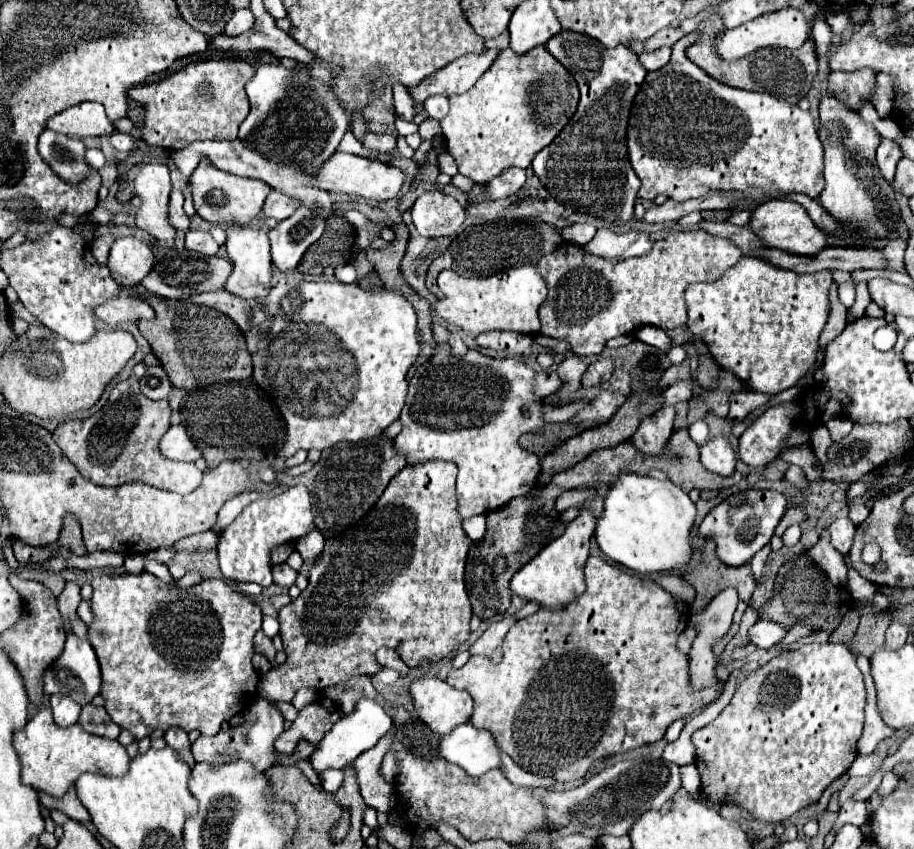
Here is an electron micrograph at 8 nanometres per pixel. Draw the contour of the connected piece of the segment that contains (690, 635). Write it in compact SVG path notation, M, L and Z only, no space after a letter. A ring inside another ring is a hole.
M687 627L687 629L681 633L679 641L677 641L677 649L679 649L683 655L687 655L689 649L691 649L691 645L693 645L693 639L695 639L695 631L693 631L693 627Z

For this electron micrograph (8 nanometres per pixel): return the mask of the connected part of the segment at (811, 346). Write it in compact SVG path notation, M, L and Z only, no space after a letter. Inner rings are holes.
M743 257L729 271L713 283L693 283L685 291L689 321L687 327L695 337L701 337L709 347L711 357L721 369L733 373L759 393L781 393L793 387L813 365L819 349L819 333L829 315L829 287L831 271L797 275L793 271L777 269L763 259Z

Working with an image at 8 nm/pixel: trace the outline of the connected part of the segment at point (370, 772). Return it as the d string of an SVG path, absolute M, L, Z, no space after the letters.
M385 735L385 739L381 739L381 743L377 743L377 747L373 747L373 751L365 751L353 763L361 797L365 799L367 805L371 805L365 809L365 819L363 819L365 825L369 825L369 829L375 829L379 825L377 817L375 817L377 811L389 813L397 807L397 797L393 795L393 785L387 783L379 771L381 759L391 749L391 745L393 745L393 739L389 735Z

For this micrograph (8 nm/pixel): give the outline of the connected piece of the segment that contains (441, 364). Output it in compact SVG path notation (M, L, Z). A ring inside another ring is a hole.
M439 345L435 355L417 367L409 383L407 403L401 411L403 429L395 439L395 447L397 453L407 455L409 465L427 459L451 459L457 463L457 501L461 519L501 509L513 497L523 497L535 487L539 457L521 449L517 443L521 433L539 431L545 425L541 417L541 405L545 401L533 395L533 375L535 371L515 357L493 359L469 351L463 359L457 359L451 355L449 345Z

